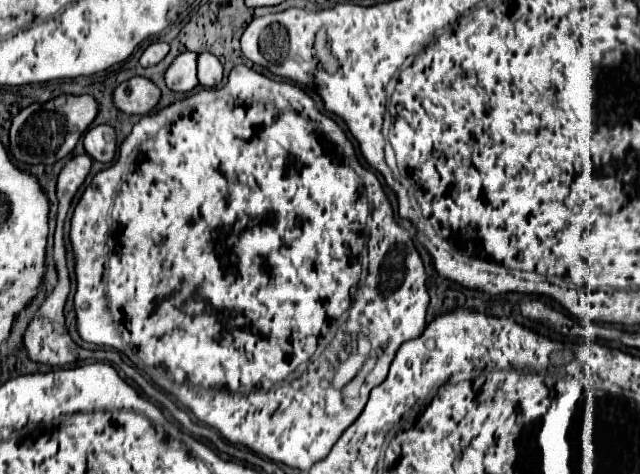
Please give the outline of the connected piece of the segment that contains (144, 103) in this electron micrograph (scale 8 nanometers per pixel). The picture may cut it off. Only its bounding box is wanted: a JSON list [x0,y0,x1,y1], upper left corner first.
[114,77,160,115]

